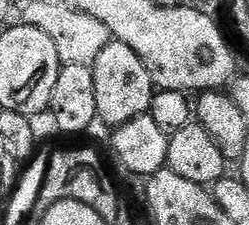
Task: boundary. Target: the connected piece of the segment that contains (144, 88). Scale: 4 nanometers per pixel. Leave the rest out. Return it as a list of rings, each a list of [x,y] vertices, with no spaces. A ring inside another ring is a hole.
[[[111,39],[110,43],[100,50],[100,58],[93,64],[96,78],[96,110],[98,120],[106,123],[110,130],[124,126],[124,122],[132,122],[132,118],[147,115],[151,104],[156,99],[156,89],[152,82],[152,74],[148,74],[148,66],[124,42]]]

